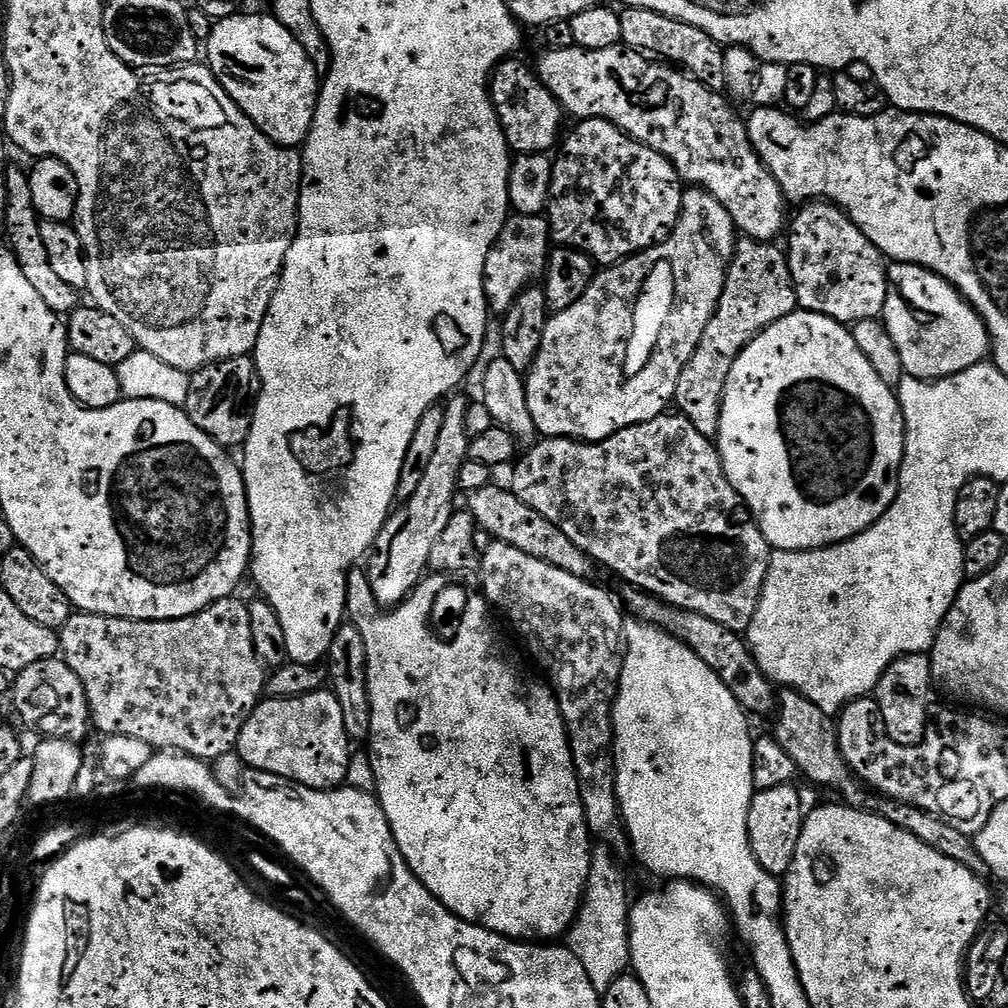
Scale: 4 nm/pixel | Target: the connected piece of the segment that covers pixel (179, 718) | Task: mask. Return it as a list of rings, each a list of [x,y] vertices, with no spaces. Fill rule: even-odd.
[[[237,598],[219,600],[217,604],[211,604],[206,610],[202,610],[193,616],[178,618],[177,620],[119,620],[109,616],[99,616],[89,612],[77,611],[66,621],[64,627],[58,632],[60,637],[60,652],[62,659],[68,663],[70,670],[78,674],[78,682],[86,690],[88,707],[91,710],[94,726],[104,732],[105,737],[114,735],[130,736],[140,739],[156,750],[169,750],[183,755],[190,755],[205,762],[229,754],[235,749],[238,734],[244,725],[244,720],[256,708],[257,704],[230,704],[230,688],[242,688],[242,676],[256,676],[258,663],[262,659],[261,653],[256,652],[256,640],[252,637],[252,616],[248,608]]]

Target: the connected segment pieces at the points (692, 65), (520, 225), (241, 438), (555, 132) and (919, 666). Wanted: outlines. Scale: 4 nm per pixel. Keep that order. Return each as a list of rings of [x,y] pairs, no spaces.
[[[625,7],[619,13],[621,20],[621,41],[636,52],[648,53],[672,66],[679,66],[689,77],[697,80],[709,90],[723,93],[725,77],[725,49],[710,34],[698,30],[681,20],[658,14],[645,8]]]
[[[509,215],[500,236],[488,252],[484,267],[484,296],[493,313],[505,314],[520,293],[533,287],[543,277],[548,266],[550,229],[543,215]]]
[[[251,355],[220,360],[216,364],[207,364],[205,368],[199,368],[191,373],[189,382],[189,396],[183,406],[190,422],[198,426],[214,442],[218,442],[225,450],[239,449],[248,440],[252,429],[252,419],[256,413],[256,403],[260,397],[260,375],[256,369],[256,361]]]
[[[506,58],[497,65],[489,85],[496,116],[507,138],[509,149],[517,155],[545,155],[559,143],[564,111],[559,101],[517,58]]]
[[[915,652],[909,656],[900,656],[884,671],[876,683],[874,702],[880,708],[880,717],[884,719],[884,729],[888,731],[890,739],[907,748],[923,742],[930,723],[928,699],[932,696],[932,688],[931,655]]]

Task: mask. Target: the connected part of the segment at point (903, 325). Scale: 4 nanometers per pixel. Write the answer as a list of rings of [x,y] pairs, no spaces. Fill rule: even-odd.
[[[892,262],[887,265],[887,269],[888,293],[882,323],[888,329],[890,338],[902,358],[902,366],[907,375],[916,376],[919,380],[941,380],[981,363],[989,355],[990,341],[986,326],[956,287],[917,264]]]

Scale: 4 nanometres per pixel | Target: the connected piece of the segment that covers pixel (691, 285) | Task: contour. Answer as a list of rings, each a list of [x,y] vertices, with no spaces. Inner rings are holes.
[[[693,187],[684,193],[680,217],[671,236],[672,248],[668,248],[668,262],[672,271],[671,282],[676,303],[672,328],[706,330],[722,298],[728,265],[732,263],[732,254],[736,251],[738,229],[722,202],[718,202],[704,189]]]

